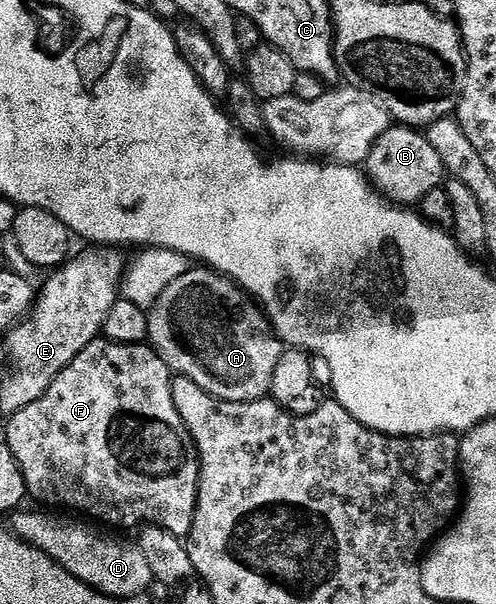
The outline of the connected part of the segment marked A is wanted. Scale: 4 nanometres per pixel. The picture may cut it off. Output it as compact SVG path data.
M207 266L189 267L188 272L182 274L182 278L178 278L171 286L166 286L165 292L162 293L162 298L158 298L158 302L148 312L147 343L151 345L153 351L161 356L162 362L166 364L172 374L185 376L190 382L194 382L199 388L209 392L211 396L217 396L219 400L229 400L230 402L265 399L272 390L274 366L278 366L278 362L286 350L284 341L276 335L276 329L273 328L272 323L268 321L268 315L264 313L263 308L261 308L236 281L230 279L229 276L223 276L221 272L213 272L212 269Z

